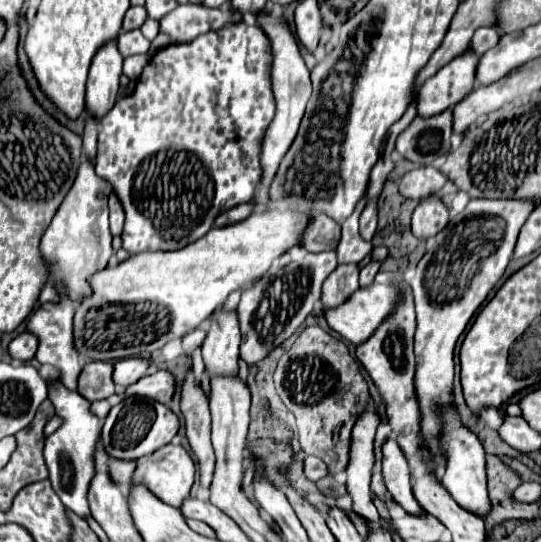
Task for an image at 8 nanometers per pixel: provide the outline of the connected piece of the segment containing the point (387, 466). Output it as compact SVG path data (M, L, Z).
M387 438L387 442L383 444L383 480L389 498L395 500L407 514L425 516L425 510L413 496L411 470L407 458L393 438Z

